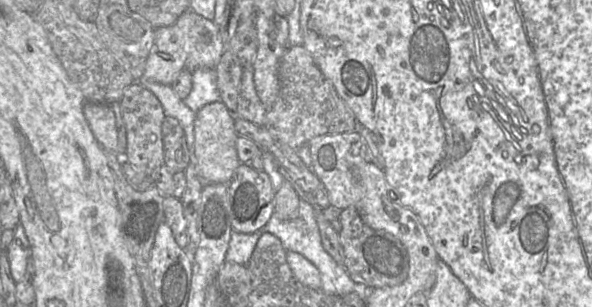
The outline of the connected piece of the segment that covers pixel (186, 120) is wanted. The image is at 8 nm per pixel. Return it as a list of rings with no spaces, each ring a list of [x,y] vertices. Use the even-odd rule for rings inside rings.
[[[142,77],[138,81],[141,85],[149,89],[161,102],[166,116],[177,119],[184,130],[186,143],[192,156],[194,152],[194,122],[196,113],[190,109],[170,85],[163,85]]]

